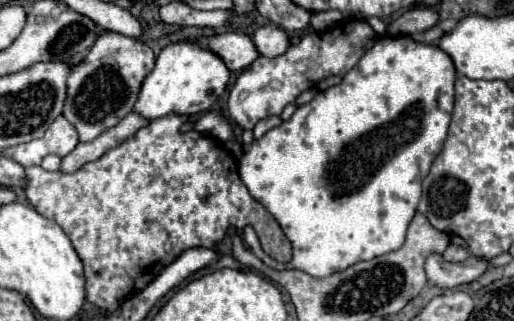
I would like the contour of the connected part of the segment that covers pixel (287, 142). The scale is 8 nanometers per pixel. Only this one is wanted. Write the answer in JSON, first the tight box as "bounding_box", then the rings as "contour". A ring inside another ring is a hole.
{"bounding_box":[240,37,456,277],"contour":[[[382,37],[374,43],[374,47],[370,51],[366,51],[366,55],[358,61],[358,65],[350,73],[344,75],[344,79],[338,85],[318,93],[310,103],[300,105],[288,121],[282,121],[282,125],[268,131],[262,139],[254,141],[250,145],[250,149],[246,149],[246,153],[240,157],[240,177],[246,183],[250,195],[258,203],[262,203],[276,217],[276,221],[280,223],[282,231],[286,233],[286,237],[290,239],[290,243],[294,247],[294,259],[290,263],[278,263],[272,257],[266,257],[254,229],[244,227],[242,239],[246,241],[250,251],[260,261],[264,261],[268,267],[300,269],[300,271],[304,271],[308,275],[314,275],[314,277],[328,277],[330,273],[342,271],[342,269],[346,269],[354,263],[370,261],[374,257],[380,257],[382,253],[390,253],[394,249],[400,249],[404,239],[406,239],[406,229],[408,229],[412,217],[416,215],[416,207],[418,207],[420,197],[422,197],[422,181],[424,181],[426,173],[430,171],[432,161],[440,153],[440,149],[444,145],[444,139],[446,139],[446,133],[448,133],[448,123],[450,123],[452,105],[454,105],[454,81],[456,81],[454,63],[450,61],[450,57],[446,57],[446,53],[442,53],[440,49],[434,49],[434,45],[416,43],[408,37]]]}

